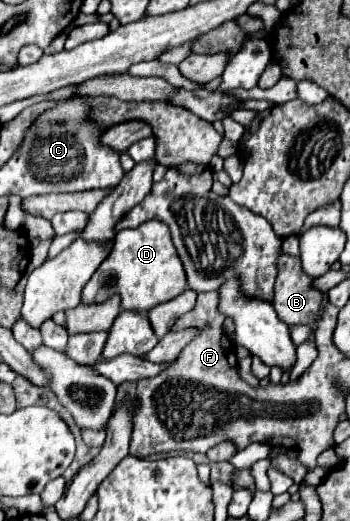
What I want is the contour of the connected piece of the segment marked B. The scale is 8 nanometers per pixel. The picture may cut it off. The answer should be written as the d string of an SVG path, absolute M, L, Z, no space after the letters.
M281 251L272 306L278 318L288 326L312 326L316 322L322 294L314 290L312 282L313 279L303 273L300 258L288 256Z

